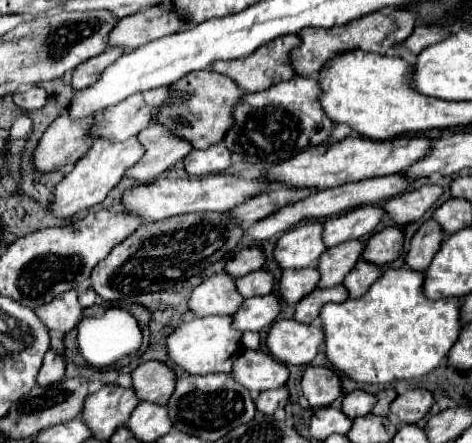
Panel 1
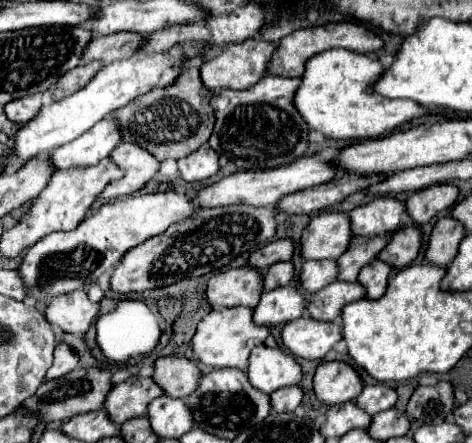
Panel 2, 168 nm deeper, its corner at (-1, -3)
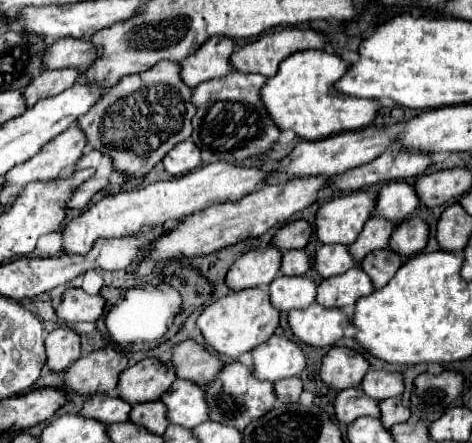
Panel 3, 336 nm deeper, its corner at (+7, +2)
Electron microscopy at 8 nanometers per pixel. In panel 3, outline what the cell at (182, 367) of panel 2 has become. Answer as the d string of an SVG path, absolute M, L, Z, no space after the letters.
M182 341L174 345L170 363L178 379L188 379L196 385L206 385L208 381L212 381L222 367L222 363L214 355L210 355L194 341Z

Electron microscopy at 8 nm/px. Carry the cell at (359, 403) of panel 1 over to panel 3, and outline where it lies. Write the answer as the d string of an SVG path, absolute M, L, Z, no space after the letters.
M368 371L362 379L364 395L372 397L374 401L384 401L388 397L398 397L404 391L402 375L392 371Z

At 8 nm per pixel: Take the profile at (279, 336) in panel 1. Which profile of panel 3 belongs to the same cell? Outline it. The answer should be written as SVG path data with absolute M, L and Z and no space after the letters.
M312 303L306 309L296 309L288 313L288 325L294 339L312 347L334 345L348 327L350 317L340 309L324 309Z

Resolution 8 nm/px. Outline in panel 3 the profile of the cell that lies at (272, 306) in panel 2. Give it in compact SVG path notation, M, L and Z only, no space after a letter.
M278 275L270 283L270 303L282 313L292 309L304 309L314 303L316 297L316 283L302 275L302 277L284 277Z

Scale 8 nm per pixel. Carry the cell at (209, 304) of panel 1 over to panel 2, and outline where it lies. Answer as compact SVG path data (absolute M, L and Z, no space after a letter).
M230 268L208 280L208 302L212 308L250 306L254 308L262 296L262 270L260 268Z

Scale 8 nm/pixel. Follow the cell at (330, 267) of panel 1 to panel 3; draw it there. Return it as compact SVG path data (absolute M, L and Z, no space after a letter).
M368 219L364 225L364 231L358 235L356 243L348 245L352 251L352 259L356 259L356 265L362 263L362 259L376 249L384 249L388 245L388 239L394 231L394 223L386 219Z

